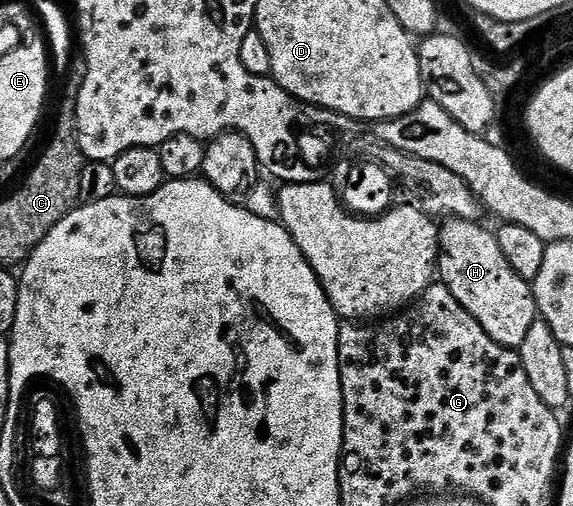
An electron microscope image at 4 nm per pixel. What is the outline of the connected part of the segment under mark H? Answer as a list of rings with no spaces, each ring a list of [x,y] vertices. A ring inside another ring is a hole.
[[[461,219],[443,220],[440,227],[440,254],[438,256],[438,279],[458,297],[458,305],[490,333],[490,337],[498,345],[519,349],[522,341],[526,341],[526,333],[530,330],[530,325],[538,318],[536,309],[536,297],[532,294],[529,280],[518,277],[514,269],[510,269],[506,257],[502,257],[502,249],[498,249],[498,241],[491,230],[487,231],[480,223],[471,223]]]

